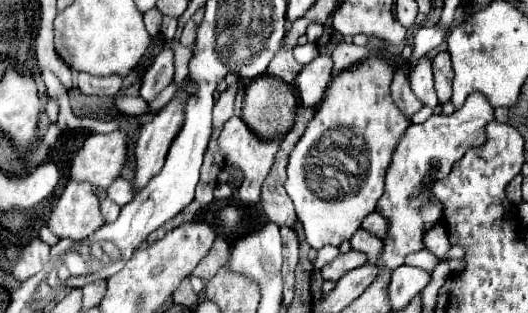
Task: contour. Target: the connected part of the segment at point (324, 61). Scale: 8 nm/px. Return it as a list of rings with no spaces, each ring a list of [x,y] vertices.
[[[319,54],[313,62],[309,62],[295,78],[295,86],[299,90],[299,100],[301,106],[307,108],[317,108],[319,102],[323,100],[325,88],[331,82],[331,68],[333,68],[333,60],[331,56],[323,56]]]

